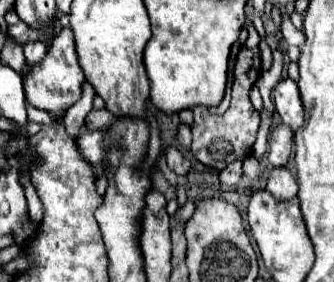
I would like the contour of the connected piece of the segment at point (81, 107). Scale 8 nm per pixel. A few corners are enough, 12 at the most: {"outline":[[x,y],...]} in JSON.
{"outline":[[84,84],[80,102],[62,118],[70,138],[84,132],[84,118],[92,110],[94,88]]}

